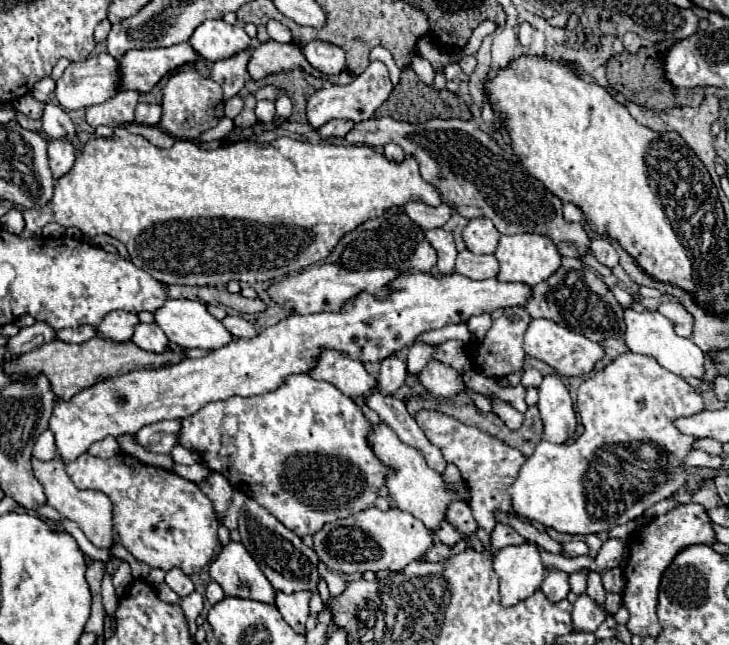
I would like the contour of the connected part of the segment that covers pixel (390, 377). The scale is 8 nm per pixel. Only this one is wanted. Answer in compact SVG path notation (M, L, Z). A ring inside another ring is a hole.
M387 357L381 361L381 373L379 373L379 393L381 395L393 395L405 381L407 365L399 361L399 357Z

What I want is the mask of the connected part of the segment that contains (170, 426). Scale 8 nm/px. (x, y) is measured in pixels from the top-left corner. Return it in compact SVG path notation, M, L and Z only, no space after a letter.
M179 419L159 421L139 429L137 441L153 453L171 453L171 449L179 441L179 427L181 427Z

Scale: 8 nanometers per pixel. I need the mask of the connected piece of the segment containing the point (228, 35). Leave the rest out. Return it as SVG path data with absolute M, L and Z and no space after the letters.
M209 19L195 29L189 43L203 59L219 61L249 49L251 37L239 25L229 25L223 19Z

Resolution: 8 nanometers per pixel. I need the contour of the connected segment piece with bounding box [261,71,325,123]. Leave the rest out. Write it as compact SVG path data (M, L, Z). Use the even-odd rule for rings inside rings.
M289 71L289 73L277 73L277 75L269 75L261 81L263 85L273 85L277 89L285 89L287 95L293 101L293 121L297 123L307 123L305 117L305 105L307 99L323 87L323 79L321 77L313 77L305 71Z

